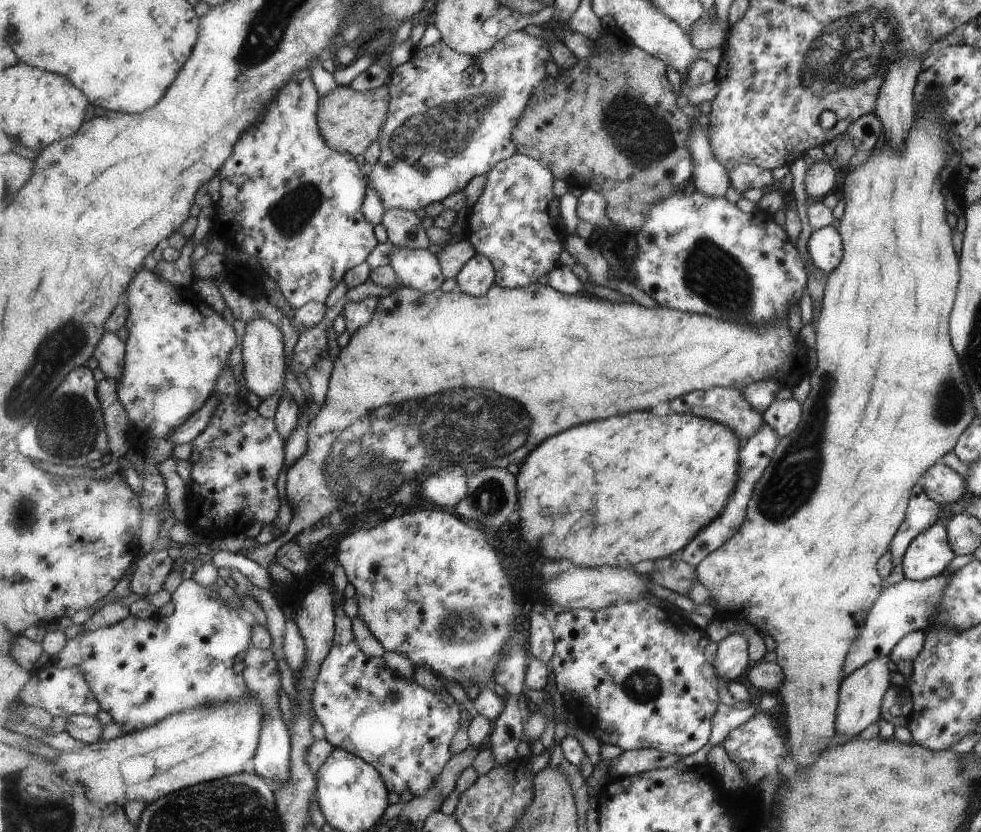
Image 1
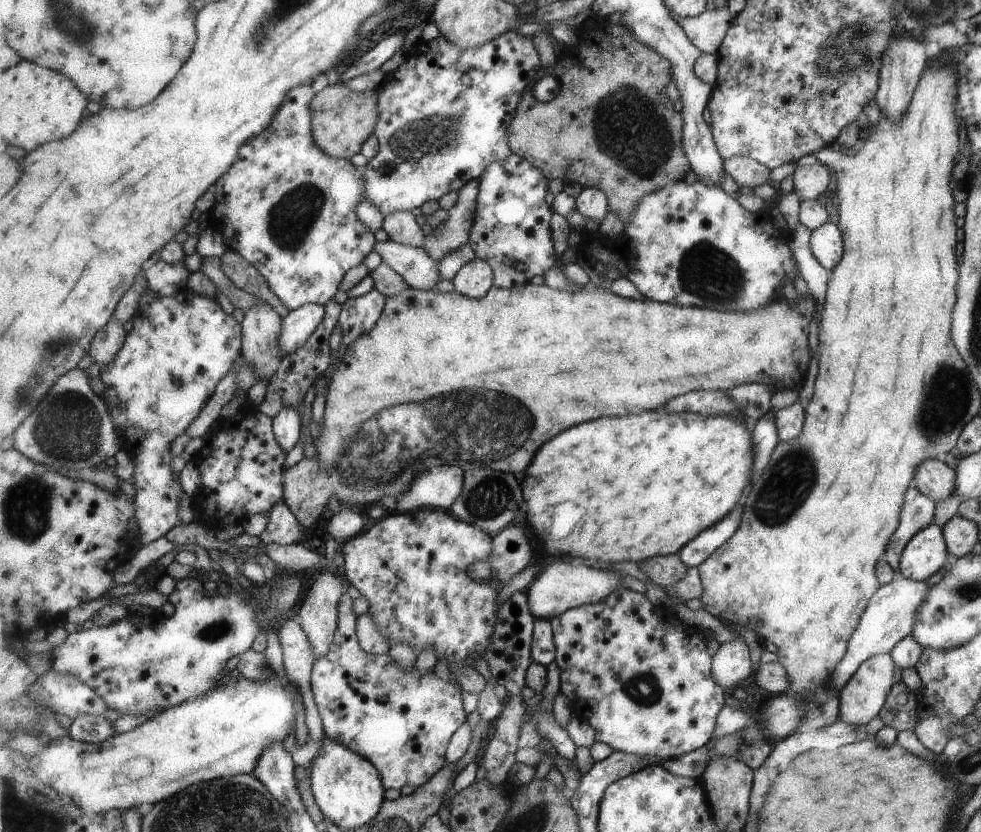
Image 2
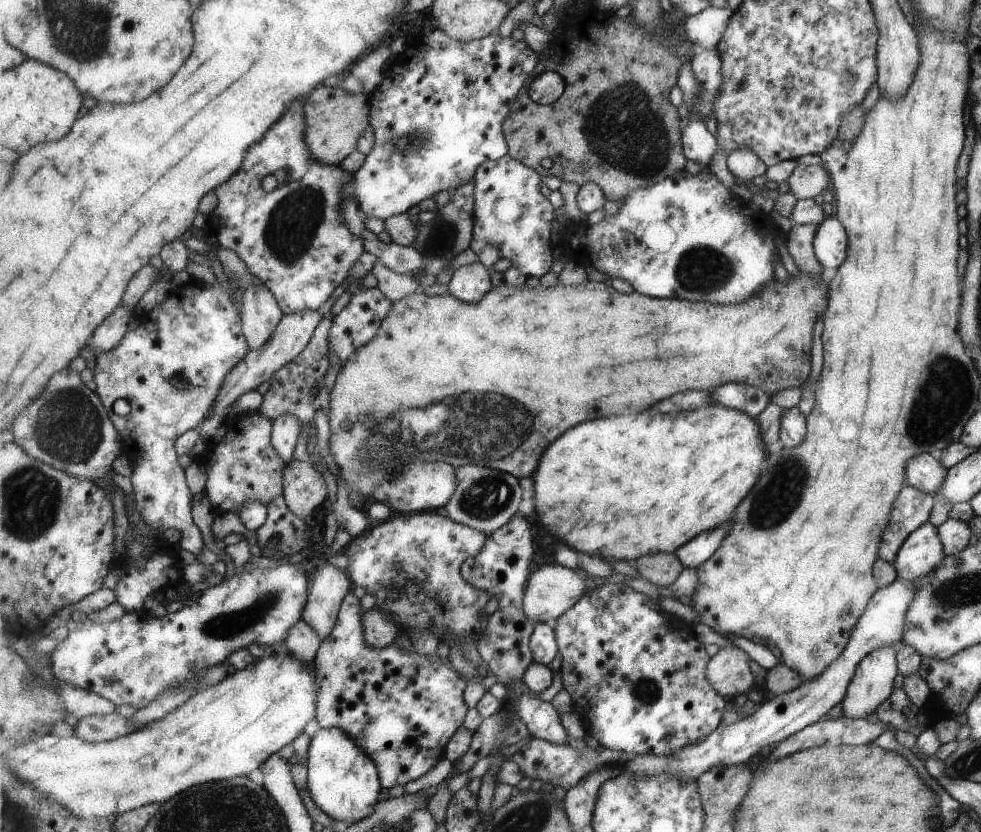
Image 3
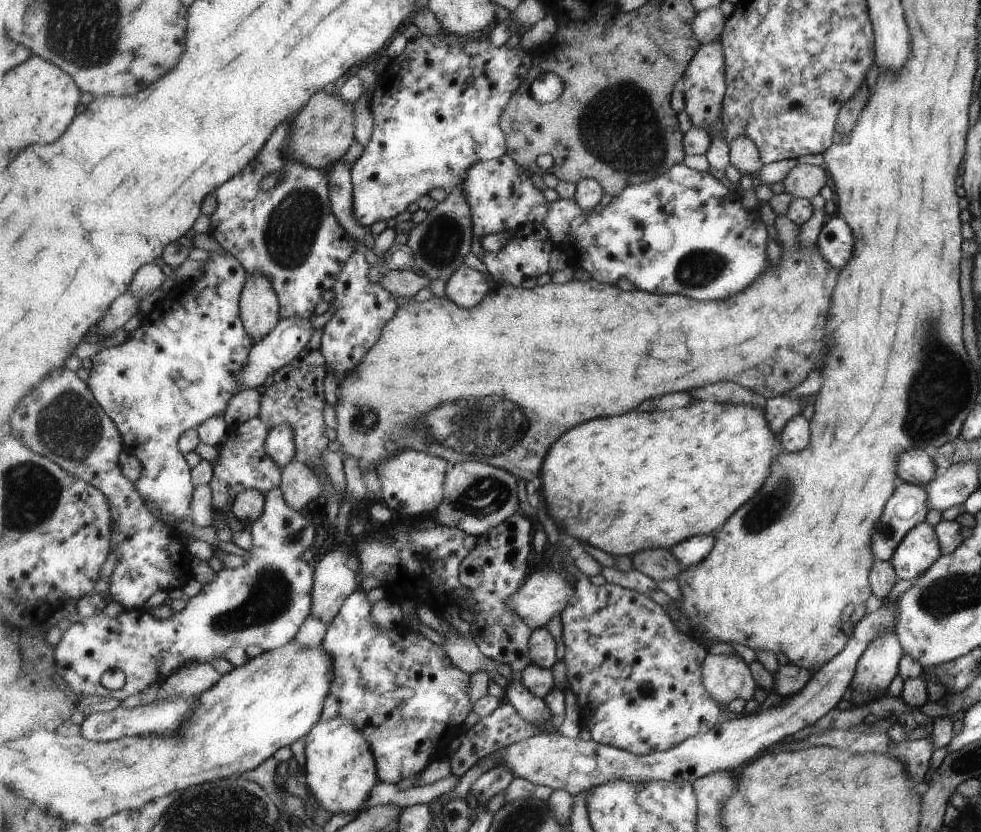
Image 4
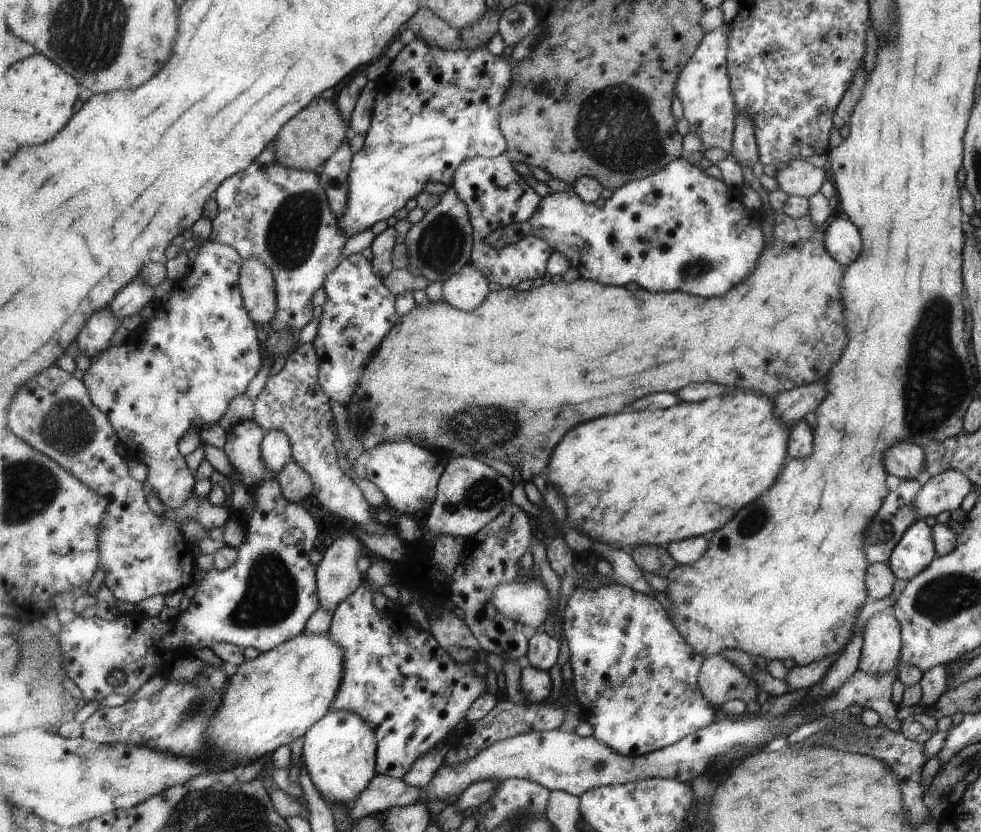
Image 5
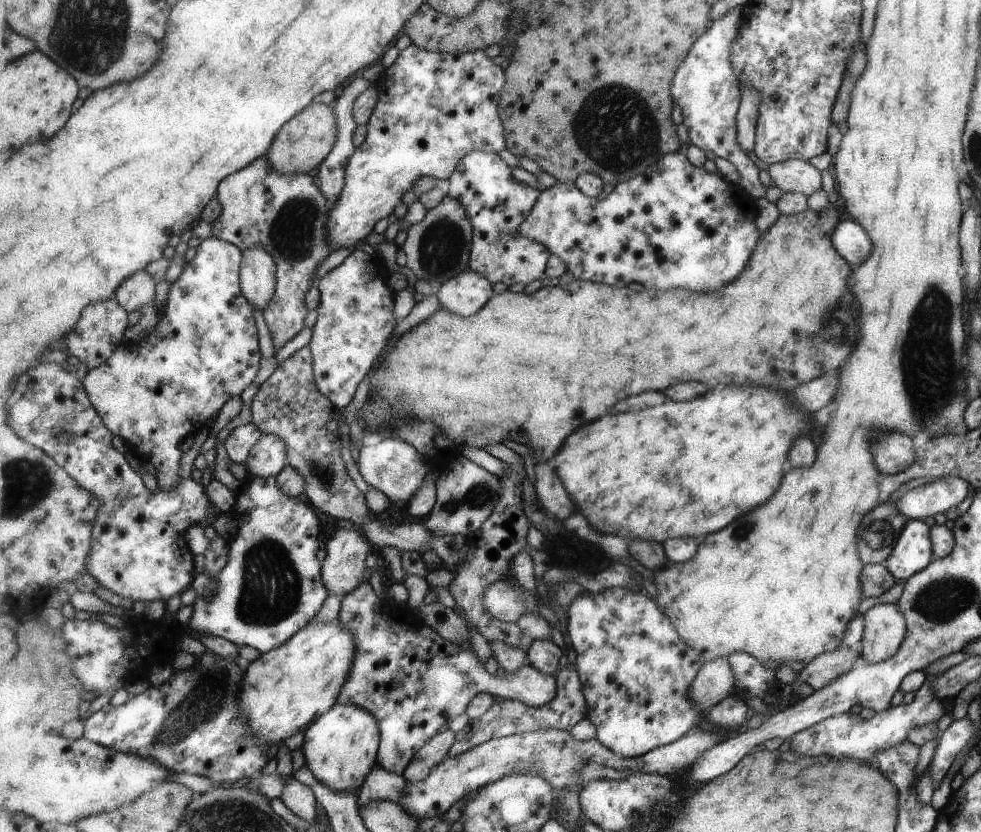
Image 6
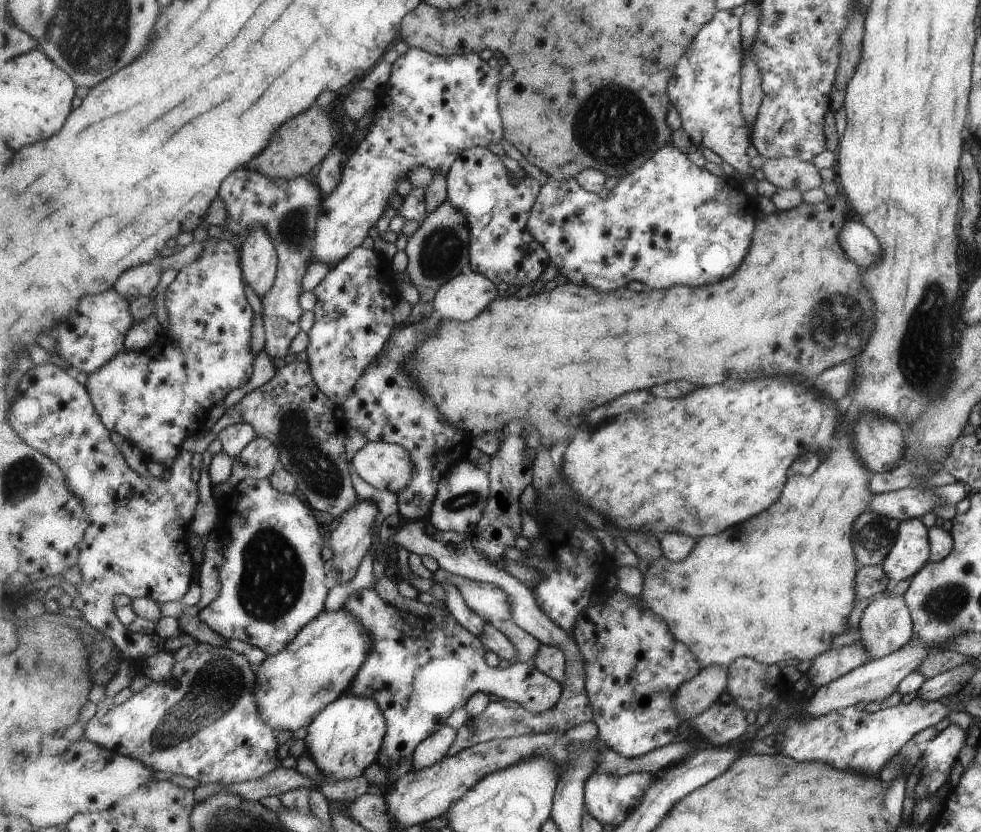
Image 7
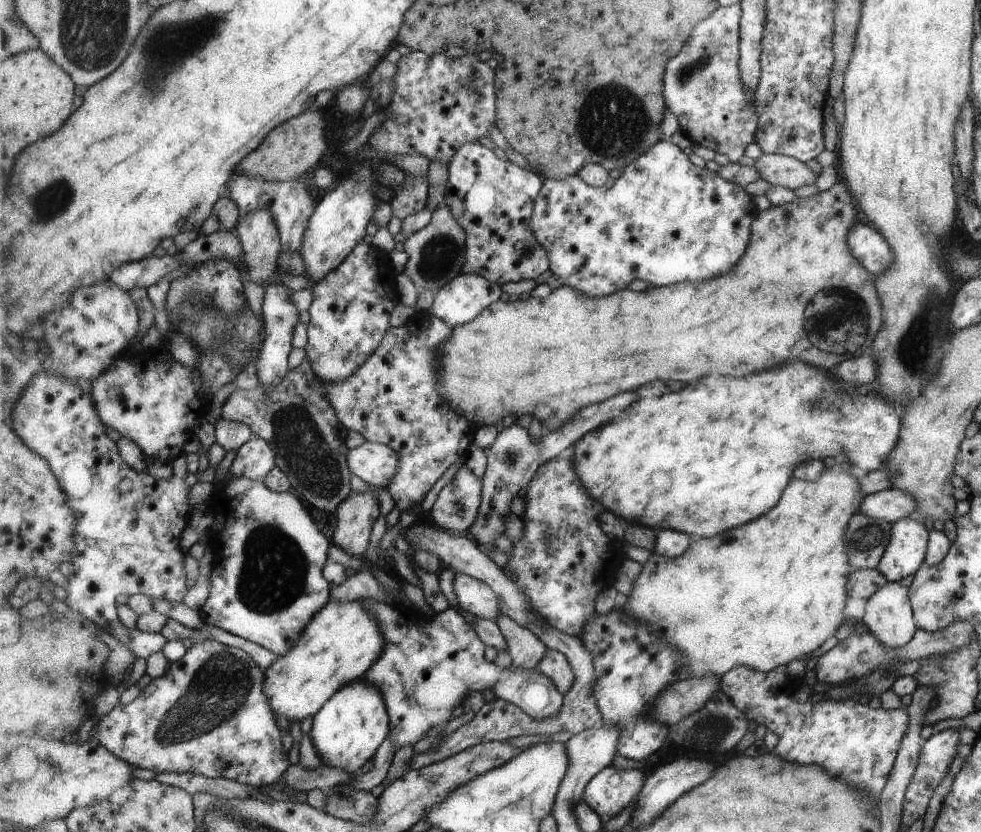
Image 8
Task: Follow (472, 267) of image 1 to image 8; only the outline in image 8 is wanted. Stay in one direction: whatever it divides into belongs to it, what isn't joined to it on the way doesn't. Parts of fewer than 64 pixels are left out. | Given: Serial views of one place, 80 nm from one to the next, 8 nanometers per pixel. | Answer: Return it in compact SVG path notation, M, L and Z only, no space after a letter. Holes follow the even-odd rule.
M462 272L443 286L441 290L438 290L431 311L454 329L456 326L475 320L479 314L498 301L499 298L501 298L500 284L492 283L484 275Z

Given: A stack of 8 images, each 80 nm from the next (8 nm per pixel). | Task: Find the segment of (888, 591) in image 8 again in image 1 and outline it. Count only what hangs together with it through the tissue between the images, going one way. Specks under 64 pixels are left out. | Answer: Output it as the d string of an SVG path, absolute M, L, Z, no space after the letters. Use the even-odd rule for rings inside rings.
M888 657L875 658L849 674L840 683L840 700L836 712L835 732L839 732L841 736L847 736L847 738L851 738L851 736L857 738L859 732L869 726L871 722L879 719L879 702L892 684L892 672L887 668L888 661Z

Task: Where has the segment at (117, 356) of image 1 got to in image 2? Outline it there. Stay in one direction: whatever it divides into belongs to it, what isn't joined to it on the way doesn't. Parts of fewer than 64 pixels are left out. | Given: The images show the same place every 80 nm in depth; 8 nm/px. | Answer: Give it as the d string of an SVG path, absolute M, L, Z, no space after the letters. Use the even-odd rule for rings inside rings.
M113 318L95 334L89 356L99 366L111 364L115 360L115 354L119 354L119 350L125 345L127 336L123 322L119 318Z

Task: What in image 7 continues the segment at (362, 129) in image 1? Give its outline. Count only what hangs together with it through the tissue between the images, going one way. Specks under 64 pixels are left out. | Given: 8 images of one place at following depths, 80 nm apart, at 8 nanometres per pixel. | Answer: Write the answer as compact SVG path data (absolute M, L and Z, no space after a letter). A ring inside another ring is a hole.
M313 106L301 112L297 118L289 120L277 134L272 136L269 146L248 165L249 168L260 170L263 174L273 178L292 179L301 175L313 176L331 148L335 146L333 138L333 122L329 114L315 110Z

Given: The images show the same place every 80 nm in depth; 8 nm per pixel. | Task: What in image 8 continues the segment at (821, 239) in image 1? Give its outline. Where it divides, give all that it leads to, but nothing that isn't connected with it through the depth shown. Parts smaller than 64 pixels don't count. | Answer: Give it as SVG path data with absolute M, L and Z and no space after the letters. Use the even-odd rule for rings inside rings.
M857 223L848 230L847 241L849 250L853 250L853 258L857 258L871 274L881 274L887 268L887 262L891 264L893 260L887 242L874 228Z

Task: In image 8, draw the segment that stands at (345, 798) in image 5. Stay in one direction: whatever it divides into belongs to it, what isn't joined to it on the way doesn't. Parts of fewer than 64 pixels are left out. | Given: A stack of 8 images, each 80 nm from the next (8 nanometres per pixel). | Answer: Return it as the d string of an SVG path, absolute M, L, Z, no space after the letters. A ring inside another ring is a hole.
M361 679L338 690L313 718L309 731L320 752L320 762L355 775L373 760L391 732L390 714L382 694Z

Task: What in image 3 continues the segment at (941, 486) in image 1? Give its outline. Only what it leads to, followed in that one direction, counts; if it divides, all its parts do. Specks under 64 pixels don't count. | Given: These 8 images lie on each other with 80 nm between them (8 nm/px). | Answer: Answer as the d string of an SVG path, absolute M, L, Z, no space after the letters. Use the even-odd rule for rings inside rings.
M929 453L917 454L908 464L909 466L905 466L906 485L931 495L940 489L941 482L945 481L945 474L948 474L943 464Z

